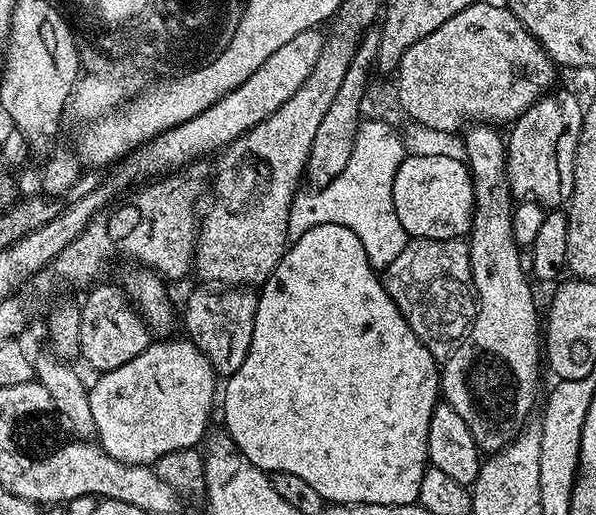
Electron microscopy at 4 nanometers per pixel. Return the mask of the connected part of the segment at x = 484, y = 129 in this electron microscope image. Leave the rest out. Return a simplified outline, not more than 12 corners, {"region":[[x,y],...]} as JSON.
{"region":[[466,130],[475,322],[442,400],[484,454],[532,420],[541,313],[513,239],[507,143]]}

